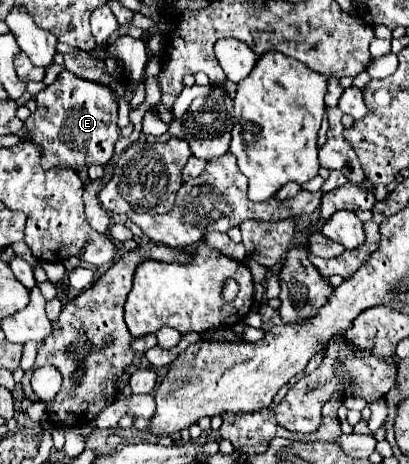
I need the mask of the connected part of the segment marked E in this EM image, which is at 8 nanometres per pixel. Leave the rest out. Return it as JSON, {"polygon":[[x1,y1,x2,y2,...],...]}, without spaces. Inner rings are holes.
{"polygon":[[69,70,59,72,55,84,35,96,37,110,25,120,31,140,43,148,43,168,71,166,81,170,91,164,107,164,113,158,113,146,119,136,117,128,117,98,111,88,83,80]]}

